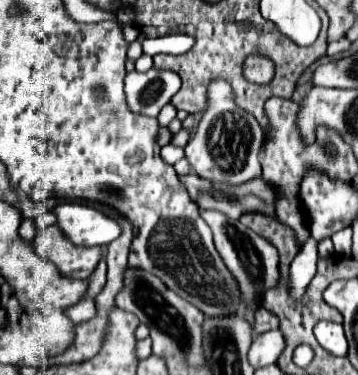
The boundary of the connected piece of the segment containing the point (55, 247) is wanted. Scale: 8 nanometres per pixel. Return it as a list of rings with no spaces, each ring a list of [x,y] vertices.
[[[57,226],[41,230],[33,240],[33,250],[37,256],[51,260],[61,274],[67,278],[85,280],[103,256],[99,246],[75,246],[71,244]]]

